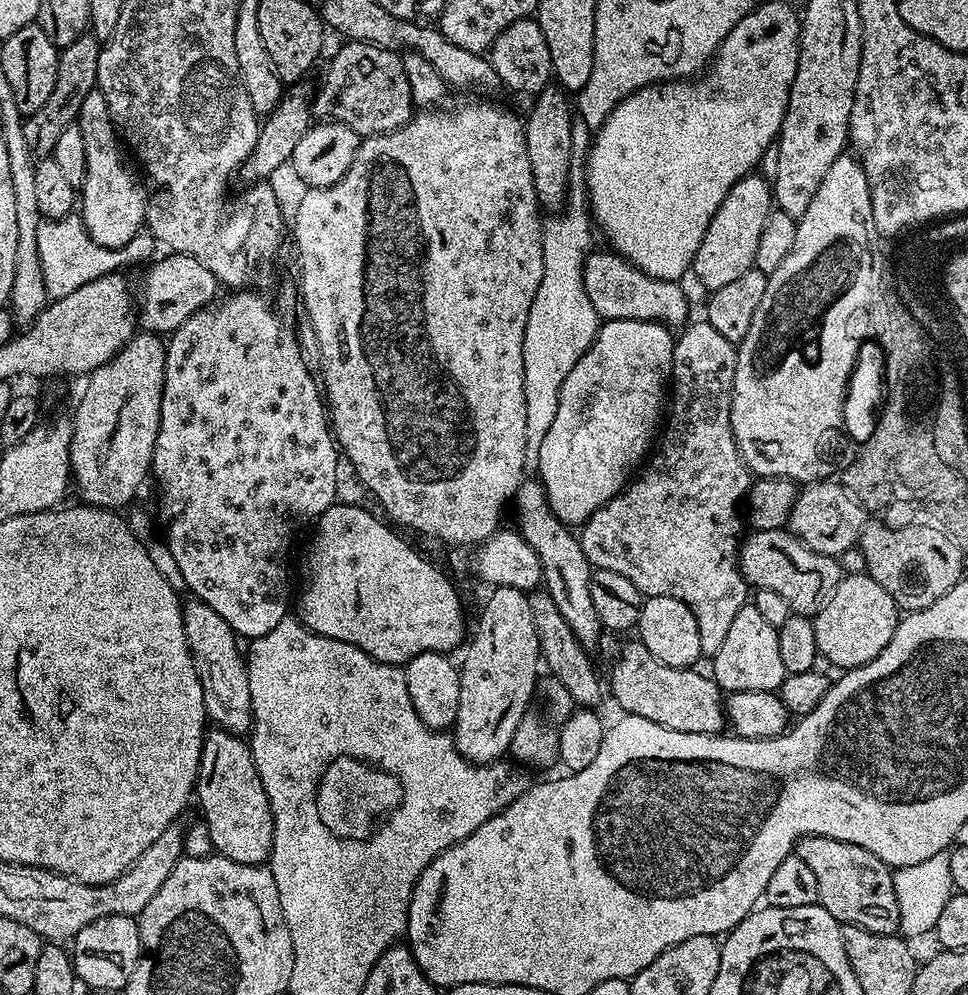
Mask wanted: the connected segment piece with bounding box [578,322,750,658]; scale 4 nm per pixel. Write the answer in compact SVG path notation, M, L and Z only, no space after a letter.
M695 322L689 323L675 337L672 345L670 407L666 412L666 423L663 425L662 435L659 437L654 451L651 453L650 459L639 469L635 479L625 486L618 495L610 498L610 502L606 502L598 510L594 510L594 514L584 521L578 532L578 539L582 550L593 569L614 570L614 574L623 574L624 577L630 578L630 582L634 582L634 586L638 586L638 590L646 598L661 596L662 598L678 598L682 601L690 610L690 614L694 614L694 618L698 622L700 655L704 658L711 658L718 654L718 649L722 647L722 641L726 639L726 633L729 632L730 626L734 623L734 617L738 614L738 610L742 610L742 606L749 603L750 600L750 586L745 582L738 563L742 539L742 531L740 532L740 508L742 512L742 505L745 503L750 487L750 473L744 465L744 459L740 456L740 451L730 426L730 406L732 405L732 383L734 382L736 349L737 345L731 344L726 338L722 338L722 334L718 334L718 330L714 330L714 326L710 326L707 322L700 322L700 324L695 324Z

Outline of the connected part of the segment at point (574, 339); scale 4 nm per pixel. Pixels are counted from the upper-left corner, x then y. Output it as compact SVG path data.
M569 183L563 207L543 221L542 282L538 294L530 302L530 318L526 318L524 339L524 389L526 390L526 454L525 473L536 472L536 455L554 414L558 414L558 398L566 374L574 370L578 358L595 342L602 323L590 302L584 285L584 263L593 251L594 221L590 215L588 193L583 183Z

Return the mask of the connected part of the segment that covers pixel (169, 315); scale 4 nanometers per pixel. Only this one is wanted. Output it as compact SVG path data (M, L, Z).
M185 252L164 255L168 256L161 255L147 265L148 273L144 276L140 296L138 292L139 327L153 334L171 334L178 326L182 326L182 322L186 322L186 318L208 307L218 296L218 283L214 274L206 270L196 258L187 256Z

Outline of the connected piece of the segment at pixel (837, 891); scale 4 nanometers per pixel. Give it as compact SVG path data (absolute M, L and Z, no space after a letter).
M804 836L796 843L794 854L810 866L818 881L818 903L841 925L862 926L874 934L895 936L900 932L898 894L894 894L893 869L870 850L825 836Z

